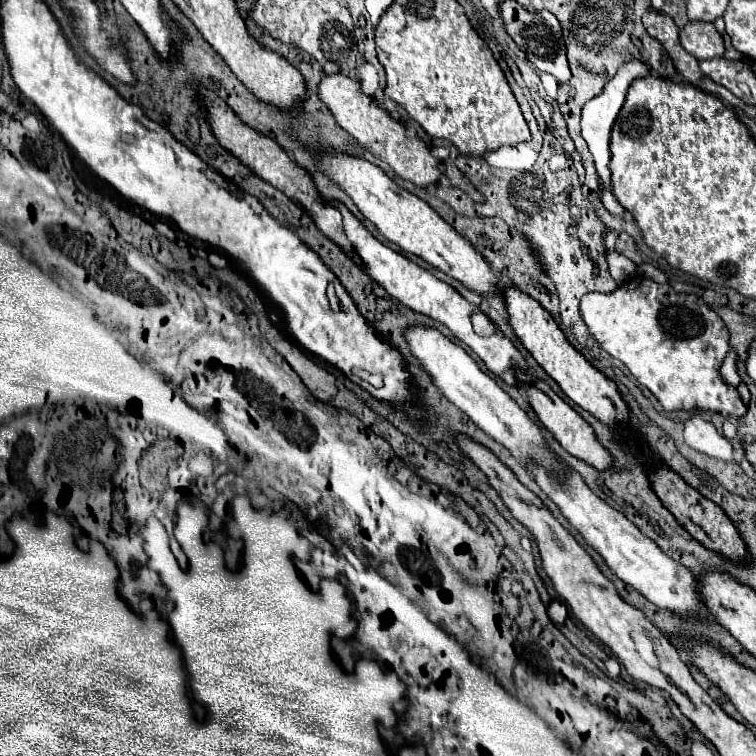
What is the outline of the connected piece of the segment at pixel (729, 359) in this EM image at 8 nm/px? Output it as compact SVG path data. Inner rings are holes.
M731 349L729 355L725 357L723 365L721 365L721 377L723 377L729 385L733 385L733 387L737 387L737 383L741 381L739 373L737 373L737 359L739 359L739 355L735 353L735 349Z

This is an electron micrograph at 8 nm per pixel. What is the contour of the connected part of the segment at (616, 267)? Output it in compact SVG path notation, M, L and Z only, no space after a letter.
M606 249L605 252L609 272L619 285L635 276L637 269L635 263L616 251L609 251Z

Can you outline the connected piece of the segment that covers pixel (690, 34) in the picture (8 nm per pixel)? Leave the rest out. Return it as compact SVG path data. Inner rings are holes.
M689 21L679 31L679 43L699 61L721 57L725 51L723 37L717 33L713 23L707 21Z

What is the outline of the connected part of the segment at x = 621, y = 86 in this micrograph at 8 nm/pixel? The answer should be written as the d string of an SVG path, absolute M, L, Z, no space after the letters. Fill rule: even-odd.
M629 61L629 63L623 63L617 71L617 75L603 87L603 93L597 95L595 99L587 101L585 107L583 107L583 117L581 117L581 135L583 139L587 141L587 147L595 159L595 167L597 167L597 173L601 177L601 183L603 183L603 191L601 191L601 199L603 199L603 205L611 211L611 213L617 213L617 215L623 215L623 207L619 205L619 201L615 199L613 195L613 187L611 187L611 171L609 171L609 159L611 159L611 151L609 151L609 141L611 141L611 127L615 123L615 117L625 101L625 95L627 95L627 89L629 89L629 83L635 79L635 77L645 77L651 73L651 67L643 61Z

